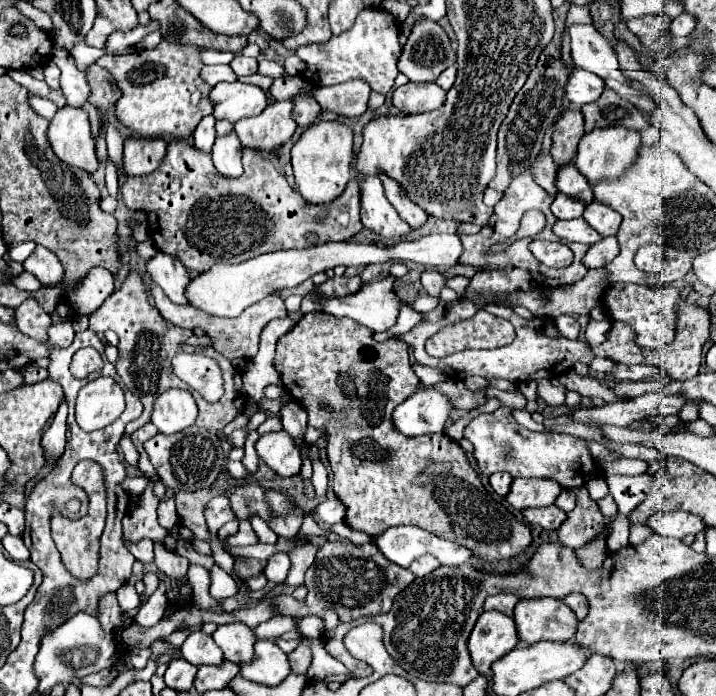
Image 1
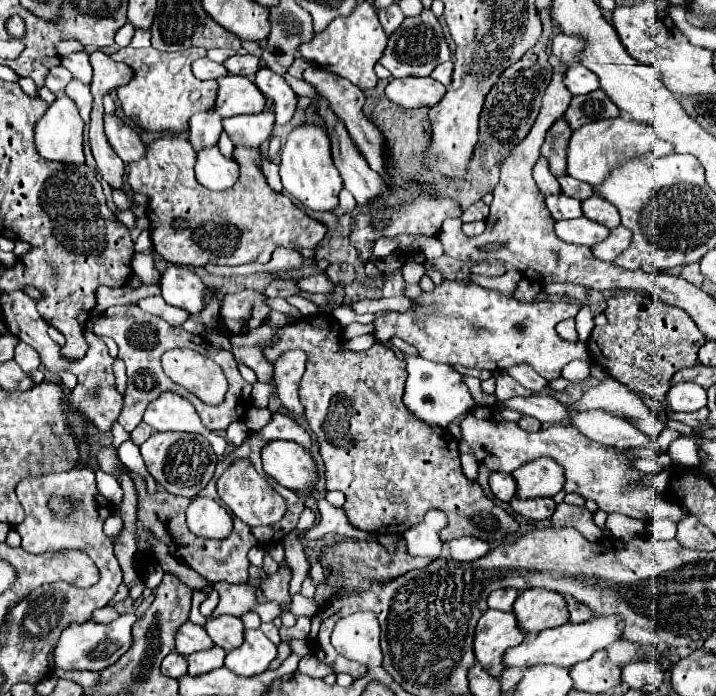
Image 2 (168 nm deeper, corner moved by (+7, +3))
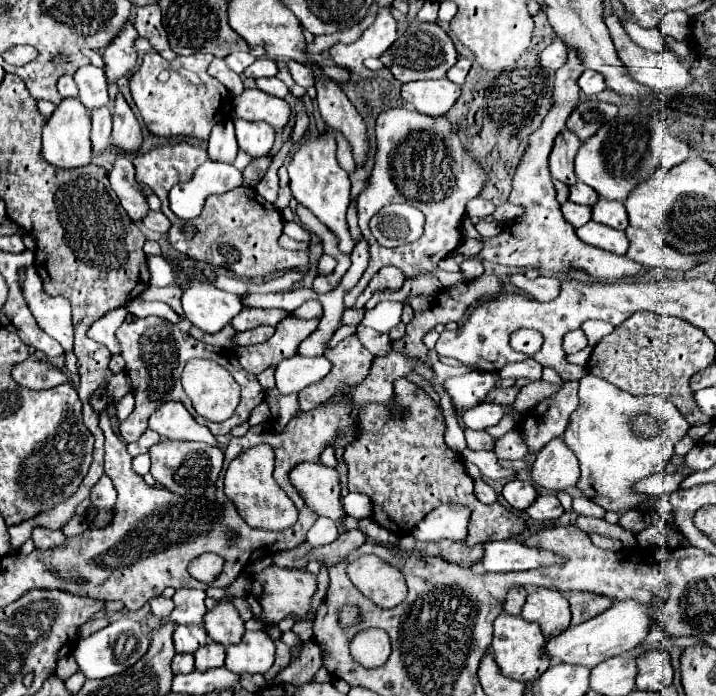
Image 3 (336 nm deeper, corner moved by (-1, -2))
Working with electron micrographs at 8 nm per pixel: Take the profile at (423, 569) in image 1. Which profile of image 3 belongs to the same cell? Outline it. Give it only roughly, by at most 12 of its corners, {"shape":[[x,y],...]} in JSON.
{"shape":[[458,504],[432,510],[412,532],[420,542],[462,542],[470,510]]}

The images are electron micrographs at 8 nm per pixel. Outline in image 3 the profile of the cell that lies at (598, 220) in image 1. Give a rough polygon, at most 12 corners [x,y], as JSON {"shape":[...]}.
{"shape":[[598,200],[592,220],[616,230],[628,228],[622,202]]}

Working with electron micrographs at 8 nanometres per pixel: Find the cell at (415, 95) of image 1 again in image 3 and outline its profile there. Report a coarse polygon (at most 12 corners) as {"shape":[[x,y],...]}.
{"shape":[[448,78],[402,84],[402,100],[446,114],[460,88]]}

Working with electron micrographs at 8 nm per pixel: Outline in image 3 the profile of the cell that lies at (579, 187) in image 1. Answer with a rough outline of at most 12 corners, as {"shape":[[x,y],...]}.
{"shape":[[584,182],[570,186],[570,200],[594,206],[598,194]]}

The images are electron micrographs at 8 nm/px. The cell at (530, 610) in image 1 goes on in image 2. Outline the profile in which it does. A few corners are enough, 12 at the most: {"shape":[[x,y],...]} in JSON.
{"shape":[[520,591],[514,613],[526,635],[568,623],[564,597]]}

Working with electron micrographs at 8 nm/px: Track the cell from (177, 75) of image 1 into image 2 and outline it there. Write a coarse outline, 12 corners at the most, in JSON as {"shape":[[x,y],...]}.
{"shape":[[124,47],[134,69],[118,89],[144,131],[188,131],[216,101],[216,81],[192,75],[206,49]]}

